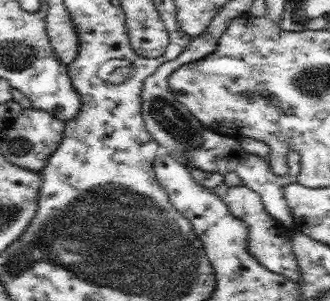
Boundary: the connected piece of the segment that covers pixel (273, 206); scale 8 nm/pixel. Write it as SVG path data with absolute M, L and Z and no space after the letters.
M202 130L202 144L200 144L200 148L188 152L188 160L196 168L200 168L204 172L222 174L222 176L226 176L228 172L236 172L240 176L240 180L244 182L244 186L248 186L250 190L254 190L260 196L260 200L264 204L264 210L280 226L292 228L294 216L292 216L292 212L288 208L288 202L284 198L284 188L298 182L298 174L300 174L300 154L298 152L288 152L288 156L286 156L286 174L284 176L278 176L278 174L272 172L268 160L258 158L254 154L246 154L240 148L240 138L236 138L236 136L220 136L220 134L212 134L212 130Z

